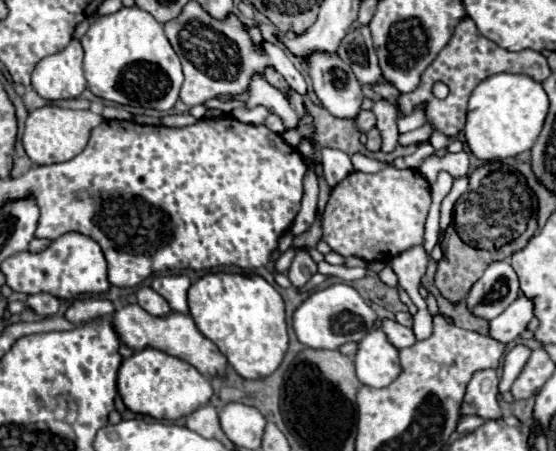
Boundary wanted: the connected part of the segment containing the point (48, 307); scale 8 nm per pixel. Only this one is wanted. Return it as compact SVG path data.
M39 292L39 294L33 294L27 298L27 306L31 310L35 310L39 316L53 316L57 314L59 310L59 298L53 296L53 294L47 294L47 292Z

